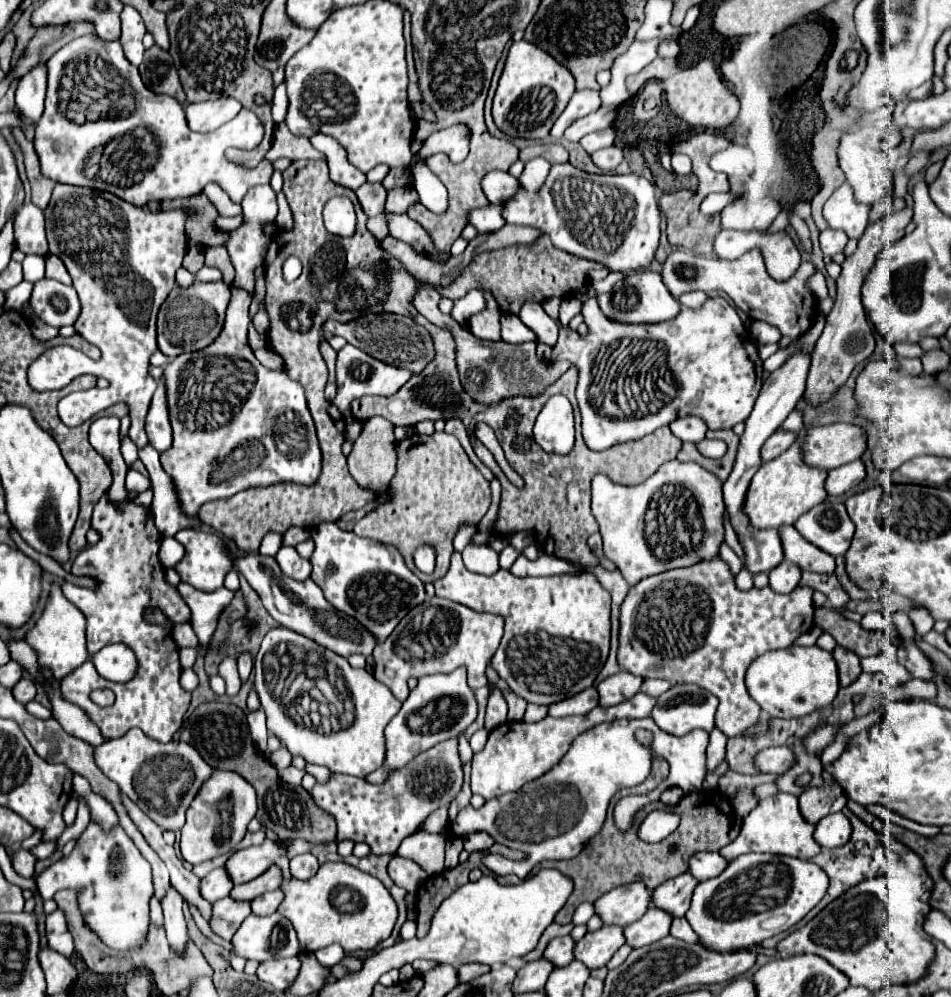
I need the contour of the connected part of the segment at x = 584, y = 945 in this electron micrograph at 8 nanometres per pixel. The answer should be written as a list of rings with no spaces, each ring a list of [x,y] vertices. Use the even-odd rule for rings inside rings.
[[[603,925],[599,931],[587,933],[581,941],[577,941],[575,959],[583,961],[589,969],[599,969],[605,967],[611,955],[615,955],[615,951],[623,945],[625,945],[623,927]]]

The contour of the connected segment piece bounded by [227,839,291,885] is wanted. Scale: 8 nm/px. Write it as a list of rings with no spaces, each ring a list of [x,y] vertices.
[[[265,839],[265,843],[261,843],[261,845],[237,851],[227,861],[229,877],[233,879],[235,885],[259,877],[275,863],[275,859],[279,859],[281,855],[285,855],[289,851],[289,845],[291,845],[291,841],[287,841],[287,839],[281,839],[281,841]]]

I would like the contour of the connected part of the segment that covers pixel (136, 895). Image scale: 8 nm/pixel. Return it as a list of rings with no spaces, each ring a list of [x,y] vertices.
[[[91,821],[77,839],[75,849],[67,857],[49,865],[35,881],[43,899],[51,899],[61,889],[77,891],[85,923],[111,949],[129,951],[145,943],[149,927],[149,899],[153,895],[151,867],[123,827],[115,825],[105,831],[99,823]]]

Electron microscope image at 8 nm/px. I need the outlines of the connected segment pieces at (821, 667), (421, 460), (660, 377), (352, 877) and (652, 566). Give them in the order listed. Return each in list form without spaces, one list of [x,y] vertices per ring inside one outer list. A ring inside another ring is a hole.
[[[791,645],[787,649],[769,651],[757,657],[747,669],[745,677],[749,695],[767,711],[771,717],[803,717],[825,705],[829,705],[839,691],[837,663],[833,655],[817,645],[813,647],[797,647]]]
[[[413,435],[397,441],[395,451],[399,457],[397,473],[387,489],[395,497],[393,501],[367,515],[367,525],[355,527],[355,533],[359,537],[395,545],[405,557],[407,567],[423,583],[429,583],[447,573],[455,550],[453,537],[459,529],[459,523],[479,523],[487,513],[491,505],[491,487],[489,481],[479,473],[479,469],[469,461],[455,435]],[[421,545],[431,545],[435,549],[435,571],[431,575],[421,573],[413,563],[413,553]]]
[[[597,297],[587,299],[581,313],[589,333],[581,337],[577,331],[561,327],[555,359],[567,359],[579,369],[577,403],[583,417],[583,439],[589,449],[603,451],[617,443],[641,439],[661,425],[669,425],[677,417],[701,417],[709,429],[733,429],[733,425],[743,423],[749,417],[761,389],[757,363],[763,361],[737,311],[723,297],[707,299],[699,309],[683,307],[675,319],[655,325],[625,325],[611,321],[603,315]],[[607,367],[617,367],[619,371],[607,379]]]
[[[345,861],[321,865],[317,875],[309,881],[283,881],[281,891],[285,893],[285,899],[279,905],[279,913],[293,923],[301,951],[315,953],[333,943],[339,943],[347,955],[373,951],[391,935],[397,923],[397,905],[383,883]]]
[[[677,459],[669,461],[661,465],[657,473],[653,473],[647,481],[633,487],[613,483],[607,475],[597,473],[593,477],[591,507],[603,537],[603,551],[617,565],[629,585],[637,585],[641,579],[669,569],[691,567],[701,559],[713,559],[719,555],[719,547],[725,541],[725,503],[721,495],[721,481],[697,463],[681,463]]]

